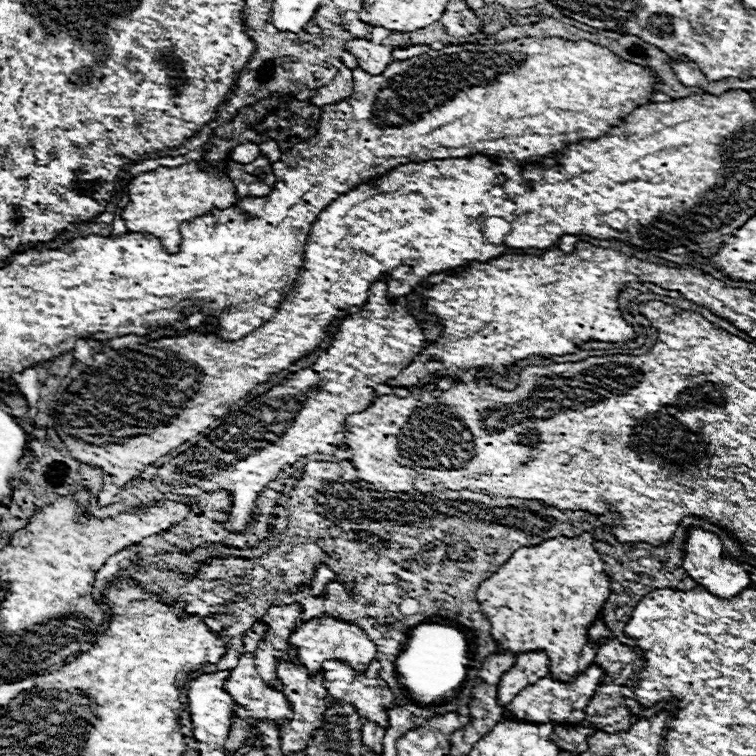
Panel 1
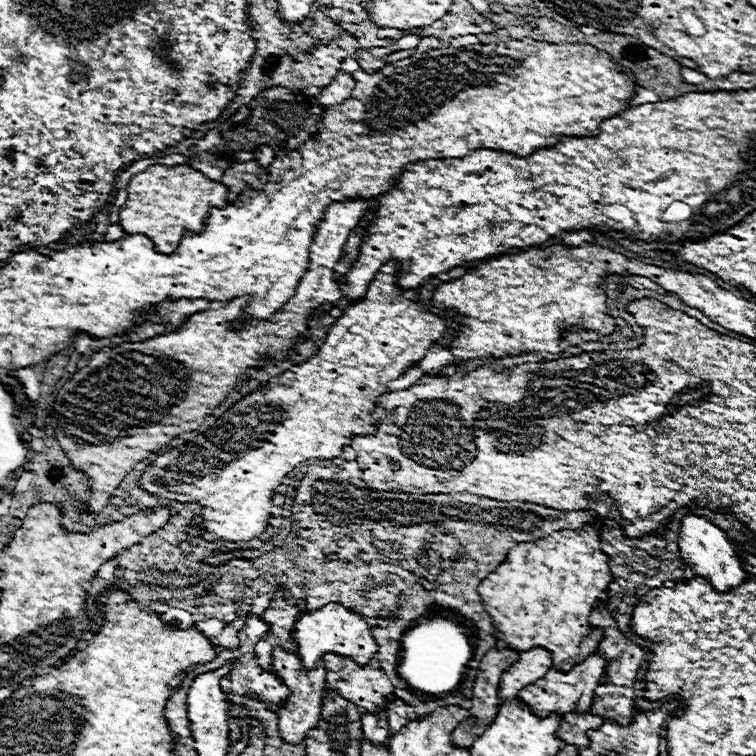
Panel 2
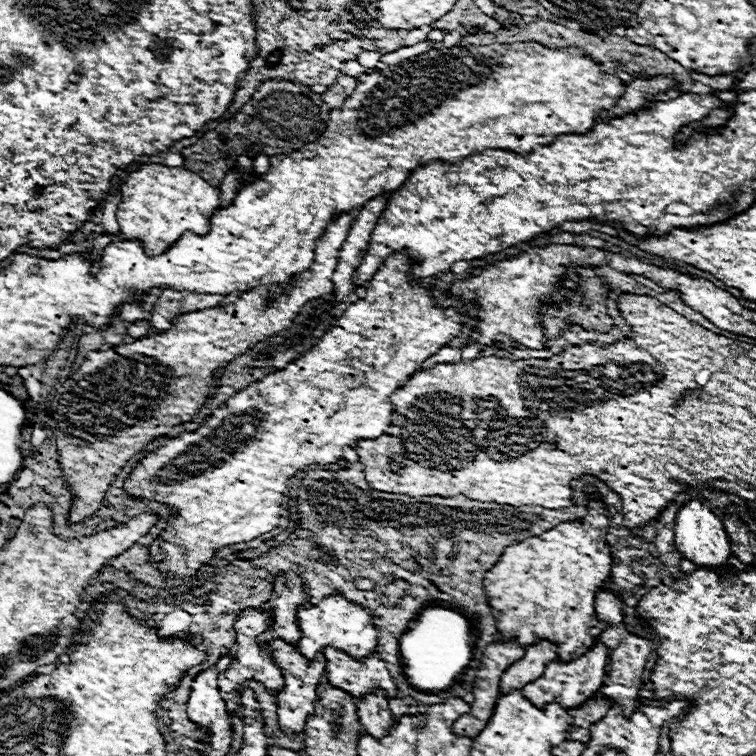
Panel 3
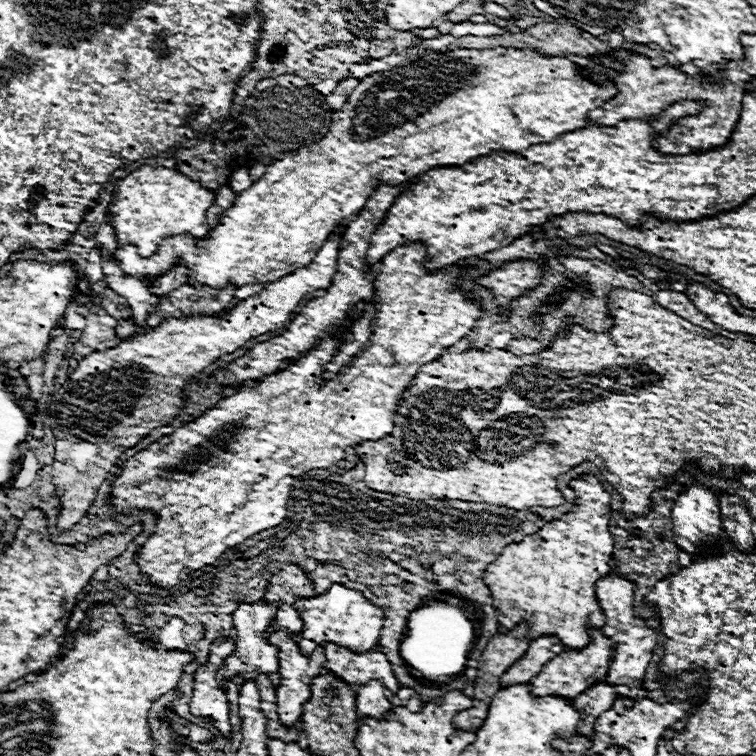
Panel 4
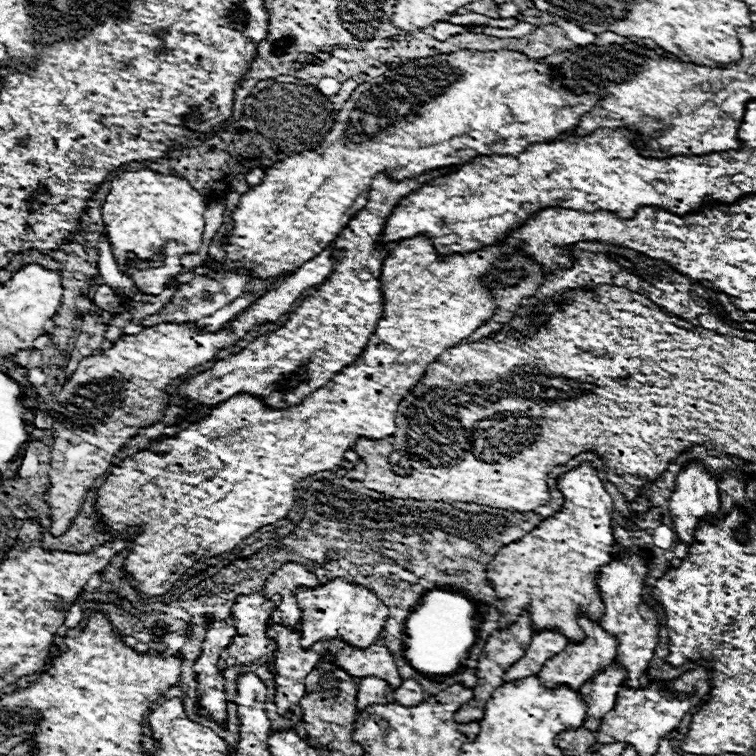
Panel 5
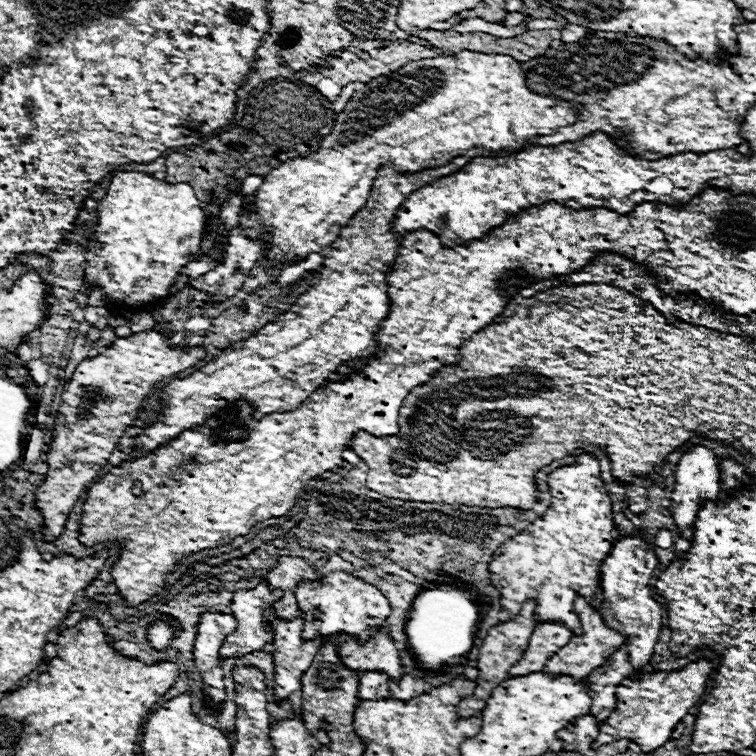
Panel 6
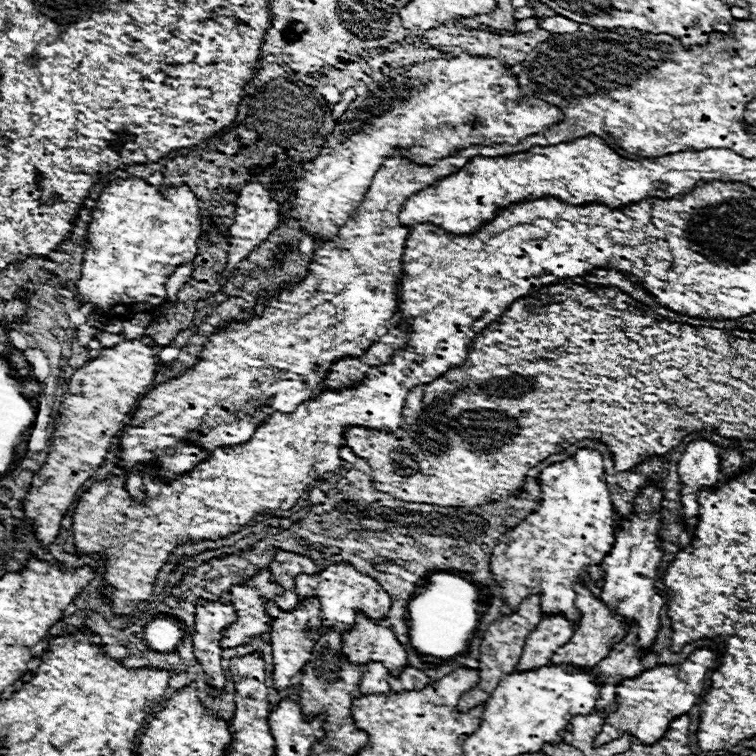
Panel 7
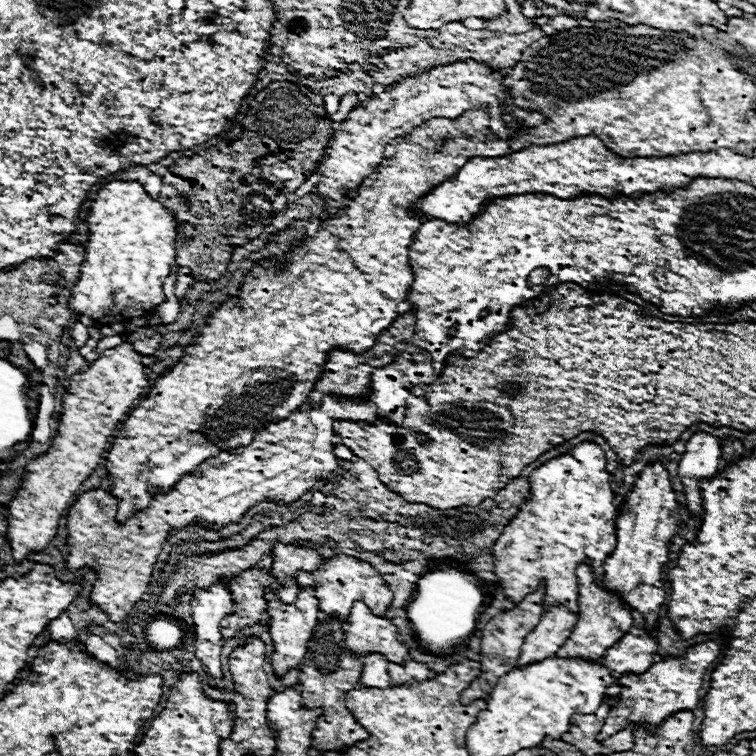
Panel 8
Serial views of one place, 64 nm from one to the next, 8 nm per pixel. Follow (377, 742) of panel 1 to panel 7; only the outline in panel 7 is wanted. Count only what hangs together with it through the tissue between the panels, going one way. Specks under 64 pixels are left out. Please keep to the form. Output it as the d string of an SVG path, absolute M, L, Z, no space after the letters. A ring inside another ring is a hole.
M368 662L362 666L362 680L360 680L360 692L390 692L388 684L390 672L380 662Z

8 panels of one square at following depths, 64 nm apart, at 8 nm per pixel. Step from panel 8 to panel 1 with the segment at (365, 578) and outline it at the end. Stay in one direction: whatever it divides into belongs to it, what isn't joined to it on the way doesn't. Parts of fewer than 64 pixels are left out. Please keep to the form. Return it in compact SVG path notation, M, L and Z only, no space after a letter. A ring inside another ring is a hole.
M318 616L308 622L302 622L294 630L294 634L290 634L290 644L298 648L298 660L310 672L320 672L324 660L346 660L350 666L354 666L354 670L364 672L376 654L376 644L366 636L360 626L332 616Z

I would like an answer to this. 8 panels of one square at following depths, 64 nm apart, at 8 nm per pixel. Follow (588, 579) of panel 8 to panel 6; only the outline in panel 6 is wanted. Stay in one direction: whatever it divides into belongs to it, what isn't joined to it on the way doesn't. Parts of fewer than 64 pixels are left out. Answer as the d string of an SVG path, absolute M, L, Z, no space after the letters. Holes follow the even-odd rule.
M576 596L574 610L578 612L580 622L582 622L582 634L580 636L572 636L570 644L566 644L566 648L560 648L546 662L544 672L550 672L550 674L568 674L568 676L574 676L574 678L586 678L594 668L602 666L618 650L618 646L624 642L624 636L620 632L608 628L604 618L602 618L602 614L598 612L598 608L588 604L582 596Z

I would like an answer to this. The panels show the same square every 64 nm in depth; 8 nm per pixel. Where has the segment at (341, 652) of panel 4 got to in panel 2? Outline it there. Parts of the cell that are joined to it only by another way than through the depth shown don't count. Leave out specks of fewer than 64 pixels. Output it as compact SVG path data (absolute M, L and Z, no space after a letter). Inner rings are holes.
M328 652L324 654L324 666L328 688L368 712L376 712L376 706L396 698L388 676L380 668L372 668L372 664L358 666L346 656Z

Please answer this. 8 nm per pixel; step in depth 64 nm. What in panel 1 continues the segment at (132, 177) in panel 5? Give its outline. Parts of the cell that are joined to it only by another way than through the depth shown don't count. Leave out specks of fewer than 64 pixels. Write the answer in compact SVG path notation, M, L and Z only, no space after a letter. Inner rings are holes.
M188 162L176 168L156 168L138 174L130 182L130 202L122 210L122 220L128 232L148 232L160 240L166 250L180 248L180 224L204 216L212 208L226 210L236 202L234 184L224 174L226 164L220 164L220 172L212 174L200 170L197 162Z

